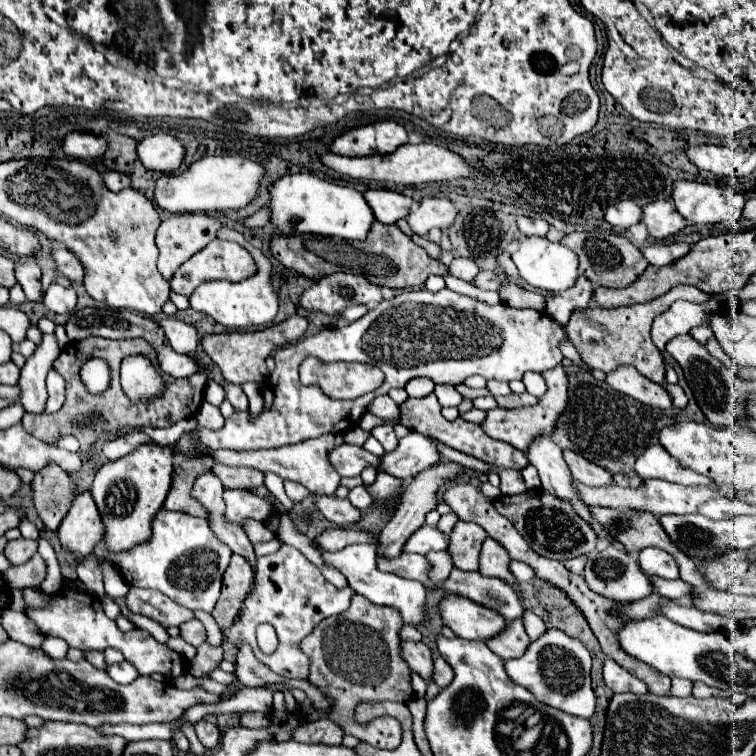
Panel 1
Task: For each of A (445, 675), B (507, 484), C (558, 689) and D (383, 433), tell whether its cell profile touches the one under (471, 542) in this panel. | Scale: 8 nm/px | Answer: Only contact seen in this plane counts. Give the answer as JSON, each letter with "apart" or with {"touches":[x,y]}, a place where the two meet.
{"A":"apart","B":"apart","C":"apart","D":"apart"}

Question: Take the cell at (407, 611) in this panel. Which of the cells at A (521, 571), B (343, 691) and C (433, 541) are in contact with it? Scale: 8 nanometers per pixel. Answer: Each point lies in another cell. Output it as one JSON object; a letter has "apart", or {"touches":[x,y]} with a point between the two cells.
{"A":"apart","B":{"touches":[382,606]},"C":"apart"}

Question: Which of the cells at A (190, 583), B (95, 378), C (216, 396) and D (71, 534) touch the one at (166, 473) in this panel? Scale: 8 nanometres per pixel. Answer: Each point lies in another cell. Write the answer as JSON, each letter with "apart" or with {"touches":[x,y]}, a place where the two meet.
{"A":{"touches":[137,543]},"B":"apart","C":"apart","D":{"touches":[99,512]}}

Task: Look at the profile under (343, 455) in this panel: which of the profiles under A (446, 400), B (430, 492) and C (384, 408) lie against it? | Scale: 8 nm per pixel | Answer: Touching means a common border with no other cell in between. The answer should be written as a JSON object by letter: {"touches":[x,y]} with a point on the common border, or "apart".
{"A":"apart","B":"apart","C":"apart"}

